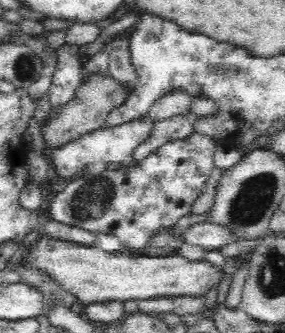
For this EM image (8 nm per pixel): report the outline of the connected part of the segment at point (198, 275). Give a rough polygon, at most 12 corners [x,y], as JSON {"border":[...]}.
{"border":[[40,238],[24,258],[90,305],[204,298],[224,266]]}

